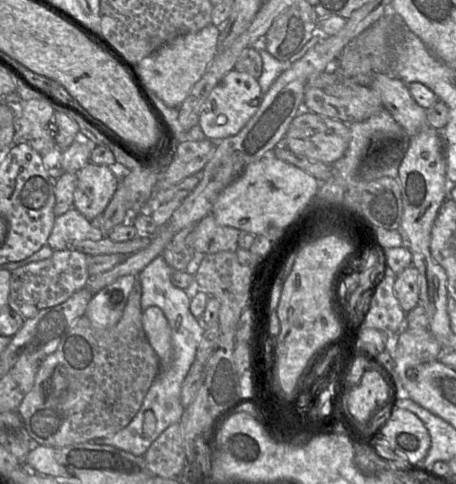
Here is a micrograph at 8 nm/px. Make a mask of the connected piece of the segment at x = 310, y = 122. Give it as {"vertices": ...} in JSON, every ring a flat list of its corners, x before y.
{"vertices":[[302,110,277,145,285,145,295,153,331,165,344,155,349,142,349,125]]}

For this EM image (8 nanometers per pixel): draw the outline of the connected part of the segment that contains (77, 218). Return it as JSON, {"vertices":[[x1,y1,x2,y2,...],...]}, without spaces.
{"vertices":[[72,207,61,216,56,217,46,244,53,251,74,250,72,242,80,242,85,239,100,240,105,236,107,235,104,235,97,227,97,220,88,220]]}

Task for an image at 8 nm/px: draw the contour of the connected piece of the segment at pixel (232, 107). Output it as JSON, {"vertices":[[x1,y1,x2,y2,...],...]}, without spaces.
{"vertices":[[231,70,224,75,220,82,211,90,204,102,199,116,198,125,206,138,214,145,224,138,234,136,248,123,257,112,263,93,258,79,247,72]]}

